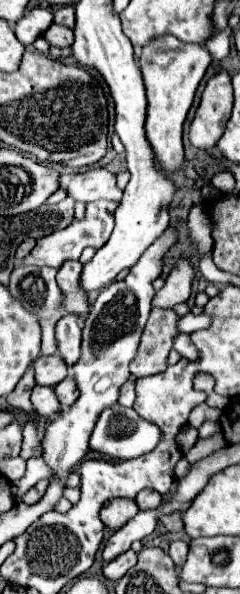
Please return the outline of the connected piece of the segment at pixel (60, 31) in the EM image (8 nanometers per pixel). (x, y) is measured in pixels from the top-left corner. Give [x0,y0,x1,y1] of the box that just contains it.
[42,24,72,48]

